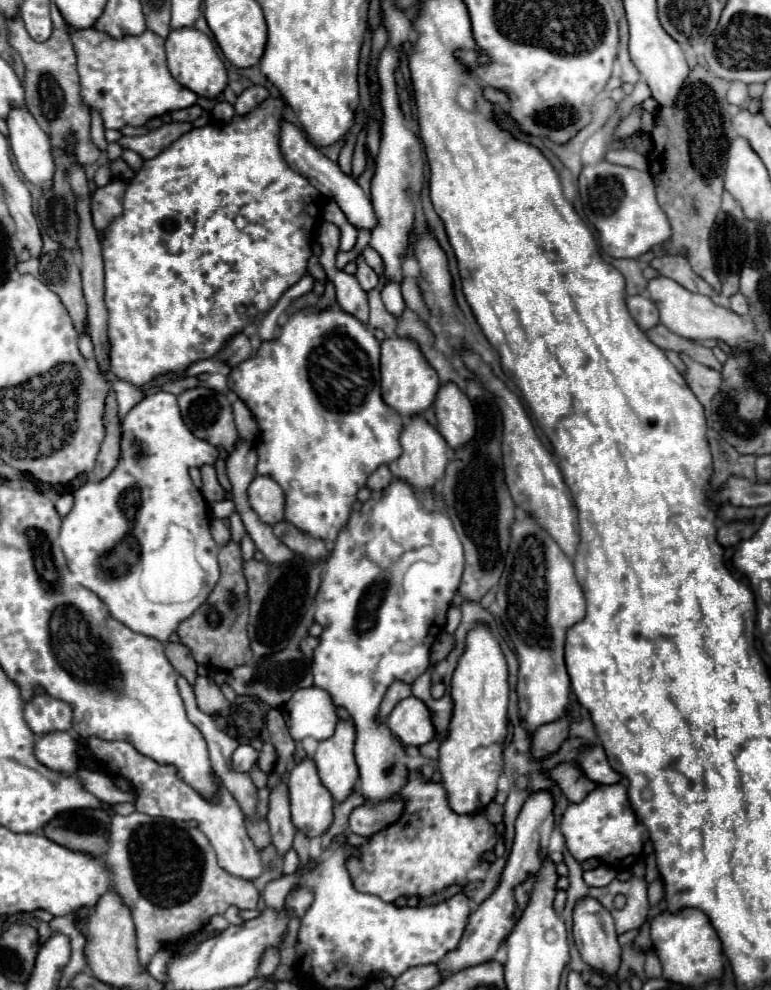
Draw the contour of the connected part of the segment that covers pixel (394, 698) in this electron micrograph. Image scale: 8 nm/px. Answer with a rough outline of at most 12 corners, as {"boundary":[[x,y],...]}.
{"boundary":[[393,683],[385,695],[377,719],[385,723],[401,699],[411,695],[411,687]]}

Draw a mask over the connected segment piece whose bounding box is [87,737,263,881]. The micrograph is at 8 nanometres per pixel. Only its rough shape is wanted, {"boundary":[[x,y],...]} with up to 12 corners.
{"boundary":[[91,737],[151,817],[195,821],[221,869],[255,881],[259,849],[237,801],[203,799],[173,767],[125,741]]}

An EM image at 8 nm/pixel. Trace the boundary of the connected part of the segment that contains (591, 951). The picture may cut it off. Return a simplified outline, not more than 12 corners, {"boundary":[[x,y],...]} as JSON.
{"boundary":[[593,897],[573,909],[575,945],[587,965],[613,973],[621,947],[611,913]]}

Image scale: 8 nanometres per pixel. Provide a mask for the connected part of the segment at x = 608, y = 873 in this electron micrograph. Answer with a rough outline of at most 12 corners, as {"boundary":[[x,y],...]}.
{"boundary":[[611,867],[583,873],[589,887],[605,887],[615,879]]}

